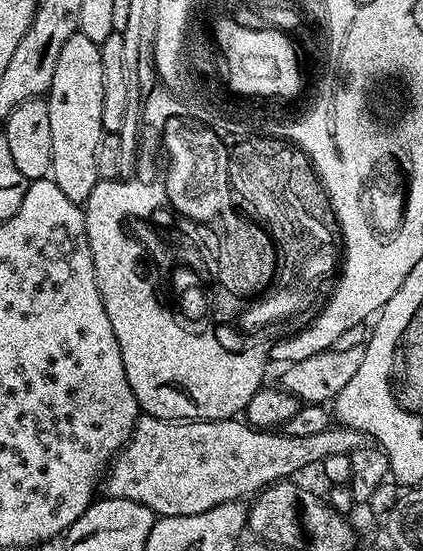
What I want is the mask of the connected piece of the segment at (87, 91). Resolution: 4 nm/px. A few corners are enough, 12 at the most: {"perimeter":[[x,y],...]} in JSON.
{"perimeter":[[64,41],[45,101],[50,175],[85,204],[100,182],[104,61]]}

